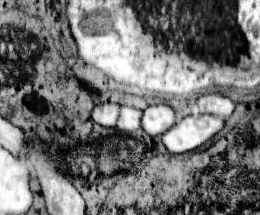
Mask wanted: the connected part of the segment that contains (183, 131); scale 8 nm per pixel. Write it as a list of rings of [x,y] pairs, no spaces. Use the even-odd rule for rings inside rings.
[[[189,115],[177,121],[169,131],[165,131],[161,135],[161,141],[165,149],[173,155],[195,151],[203,143],[207,143],[217,131],[221,131],[223,125],[225,121],[213,115]]]

